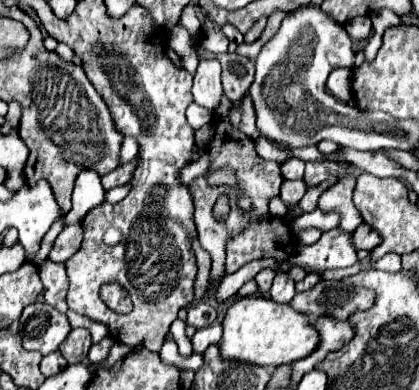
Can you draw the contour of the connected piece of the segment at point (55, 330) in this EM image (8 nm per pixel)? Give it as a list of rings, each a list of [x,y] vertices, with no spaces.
[[[45,302],[31,304],[23,310],[21,336],[25,350],[37,350],[47,356],[59,348],[69,332],[71,326],[67,316]]]

